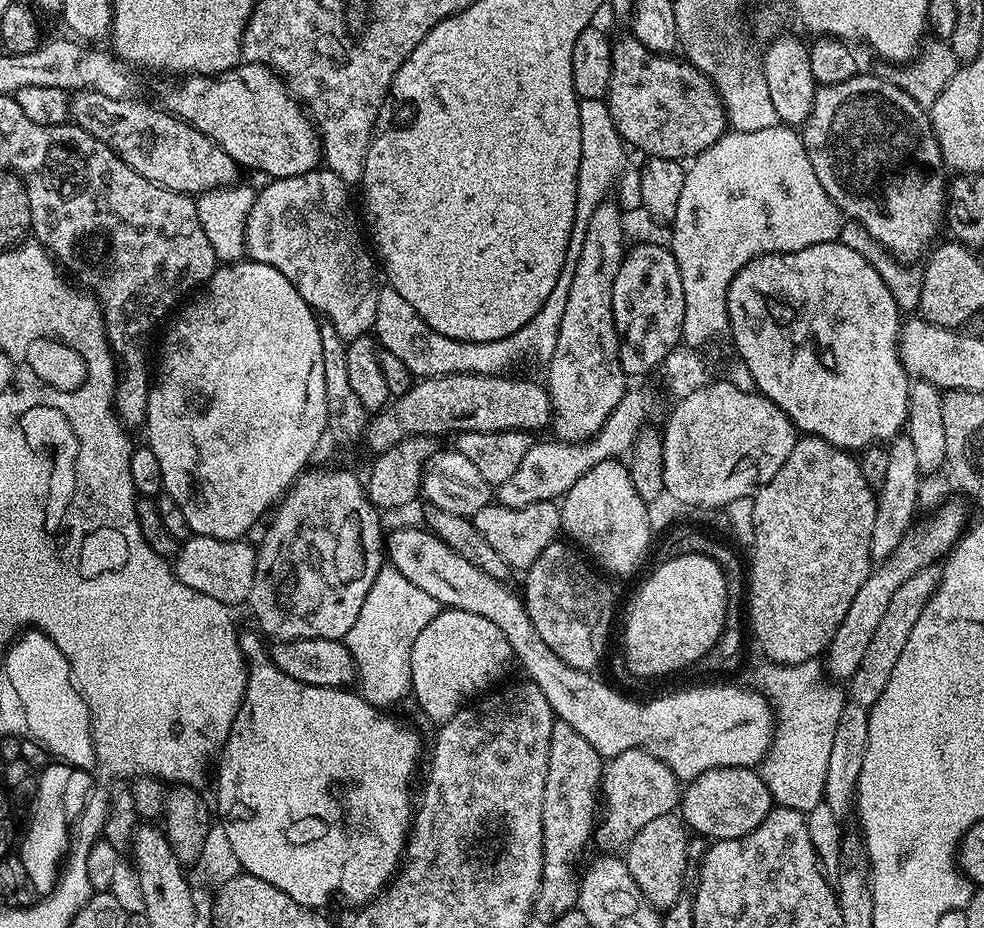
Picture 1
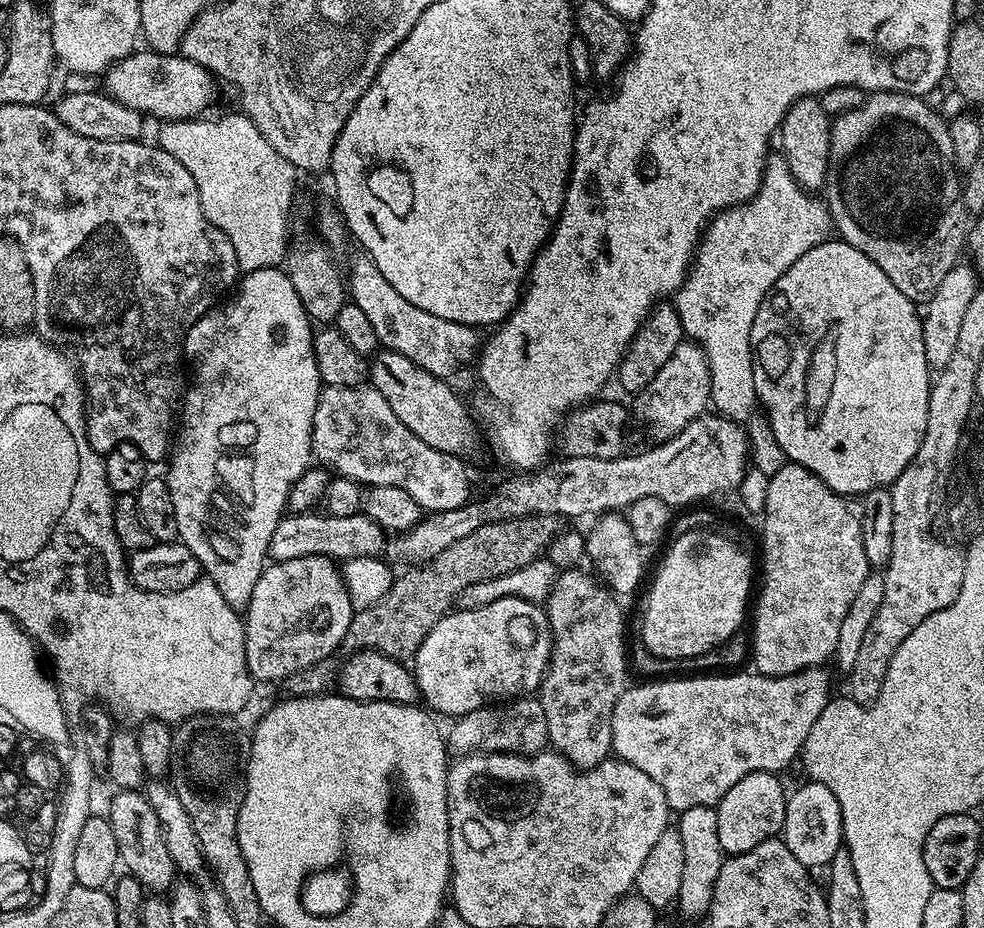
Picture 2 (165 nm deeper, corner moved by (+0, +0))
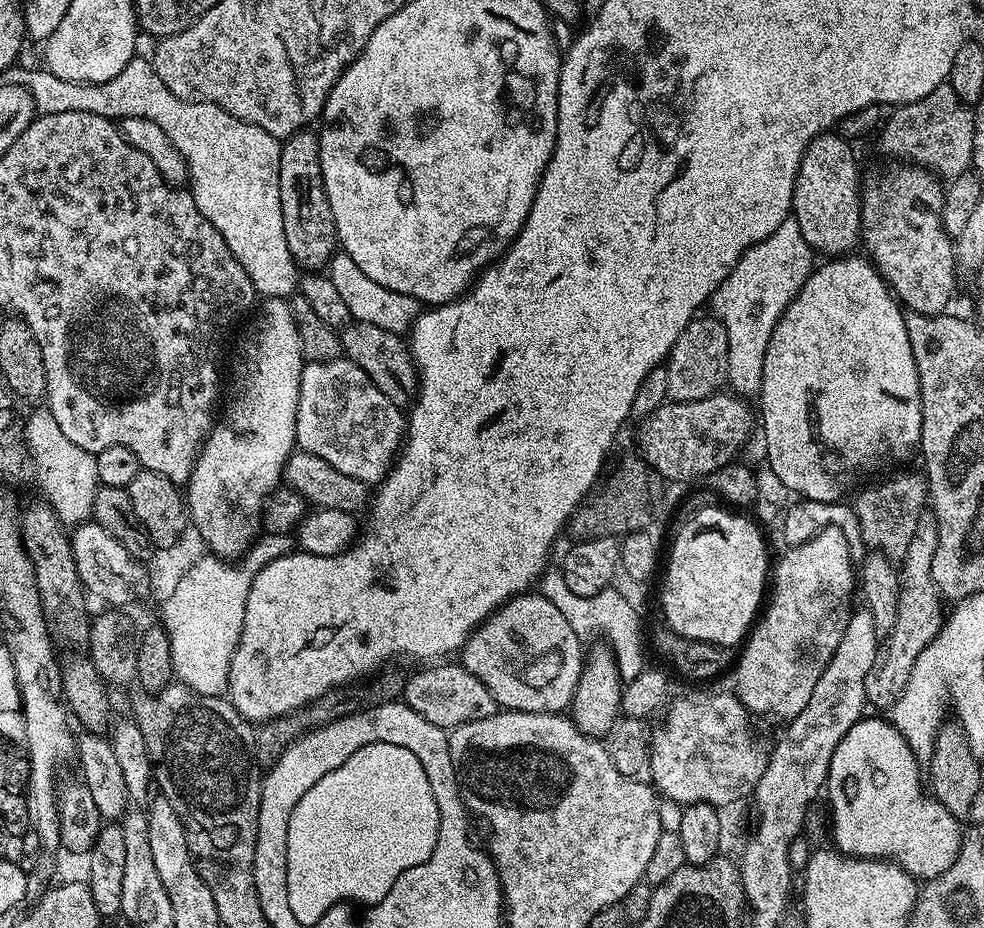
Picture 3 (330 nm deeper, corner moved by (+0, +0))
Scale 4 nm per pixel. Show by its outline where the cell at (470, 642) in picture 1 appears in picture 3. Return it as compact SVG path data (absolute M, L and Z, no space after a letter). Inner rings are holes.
M525 594L507 600L498 611L481 622L468 641L460 649L458 656L466 670L494 694L497 705L510 712L554 712L563 713L572 703L578 678L584 669L586 659L582 641L574 629L566 622L565 615L551 601L541 594Z

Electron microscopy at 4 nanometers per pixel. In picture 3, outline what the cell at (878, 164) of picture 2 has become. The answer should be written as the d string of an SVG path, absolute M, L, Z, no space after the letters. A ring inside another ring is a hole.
M905 163L903 166L892 166L889 172L884 172L877 182L876 188L865 187L860 197L860 239L862 248L869 252L871 263L875 264L876 271L884 278L885 284L892 289L897 301L907 311L917 312L923 316L938 316L945 311L944 308L952 300L952 291L956 288L956 271L958 265L956 263L956 250L954 247L953 237L946 234L946 230L942 226L942 204L944 202L945 185L933 173L926 168L918 168L915 164Z

